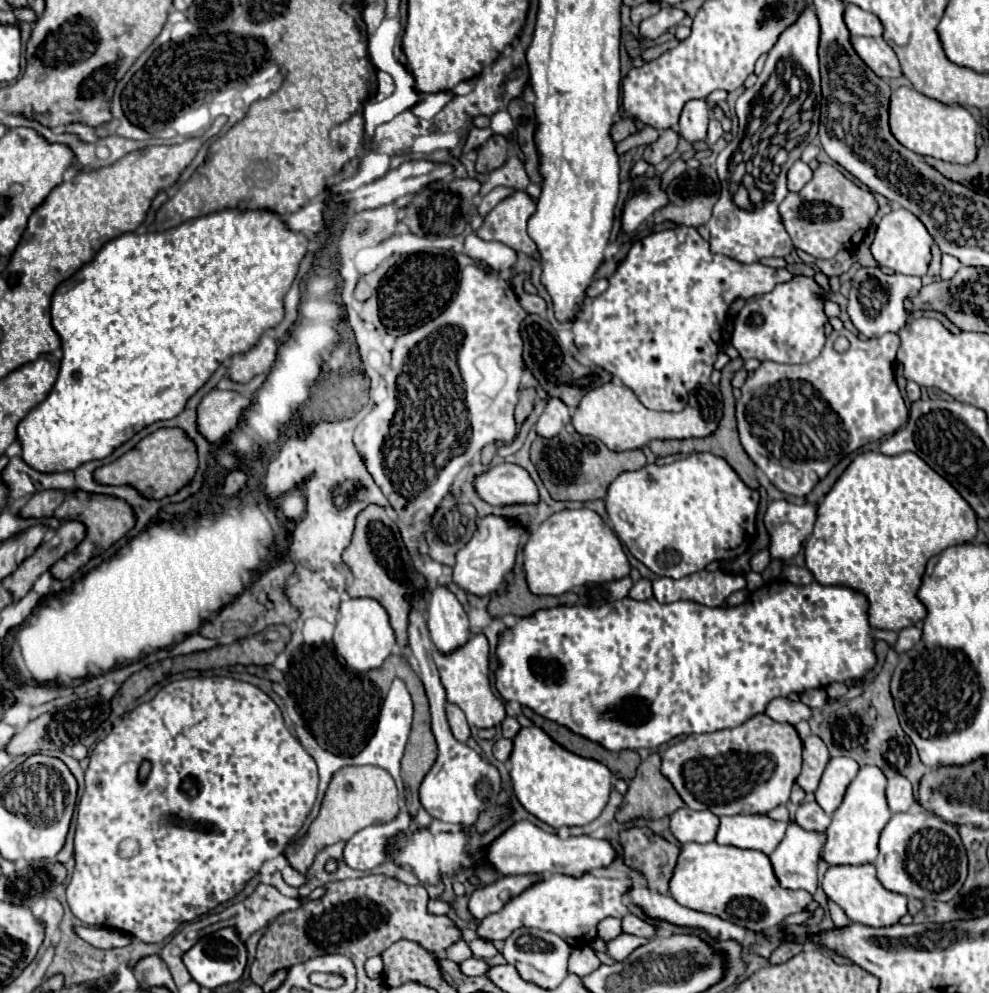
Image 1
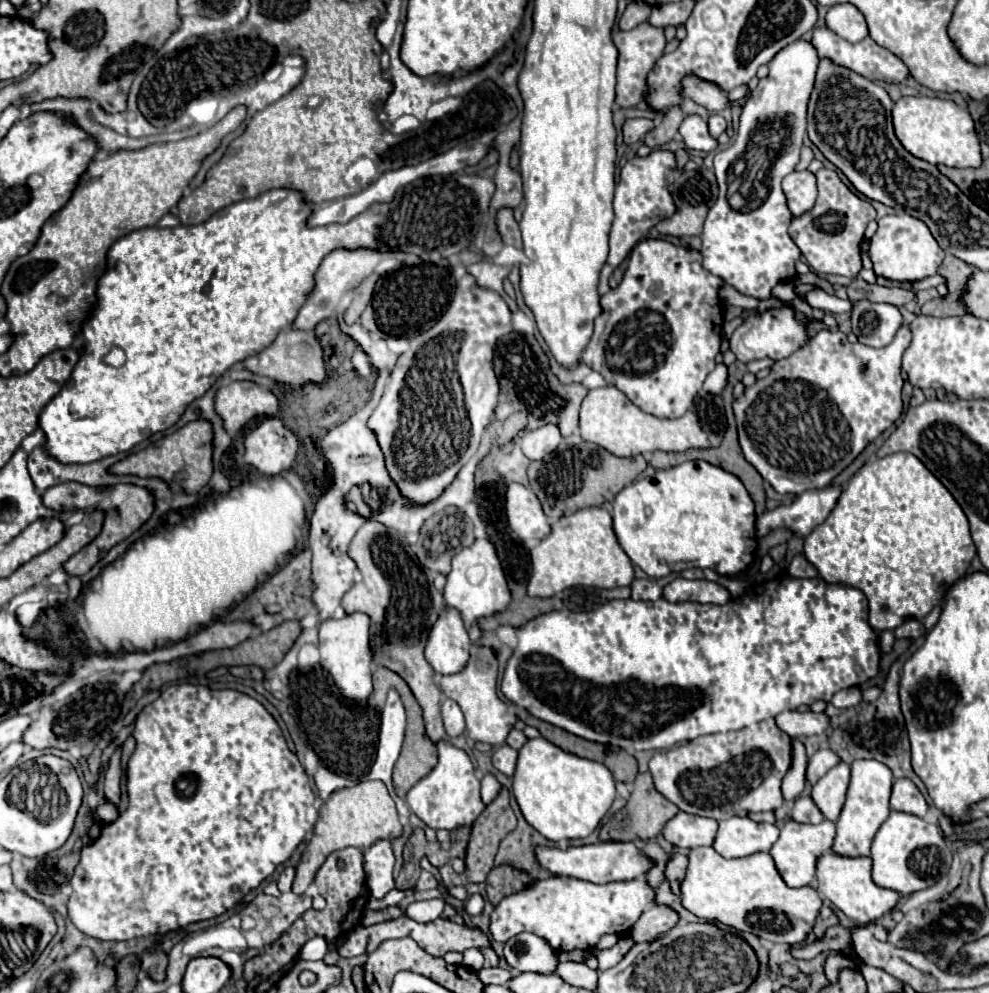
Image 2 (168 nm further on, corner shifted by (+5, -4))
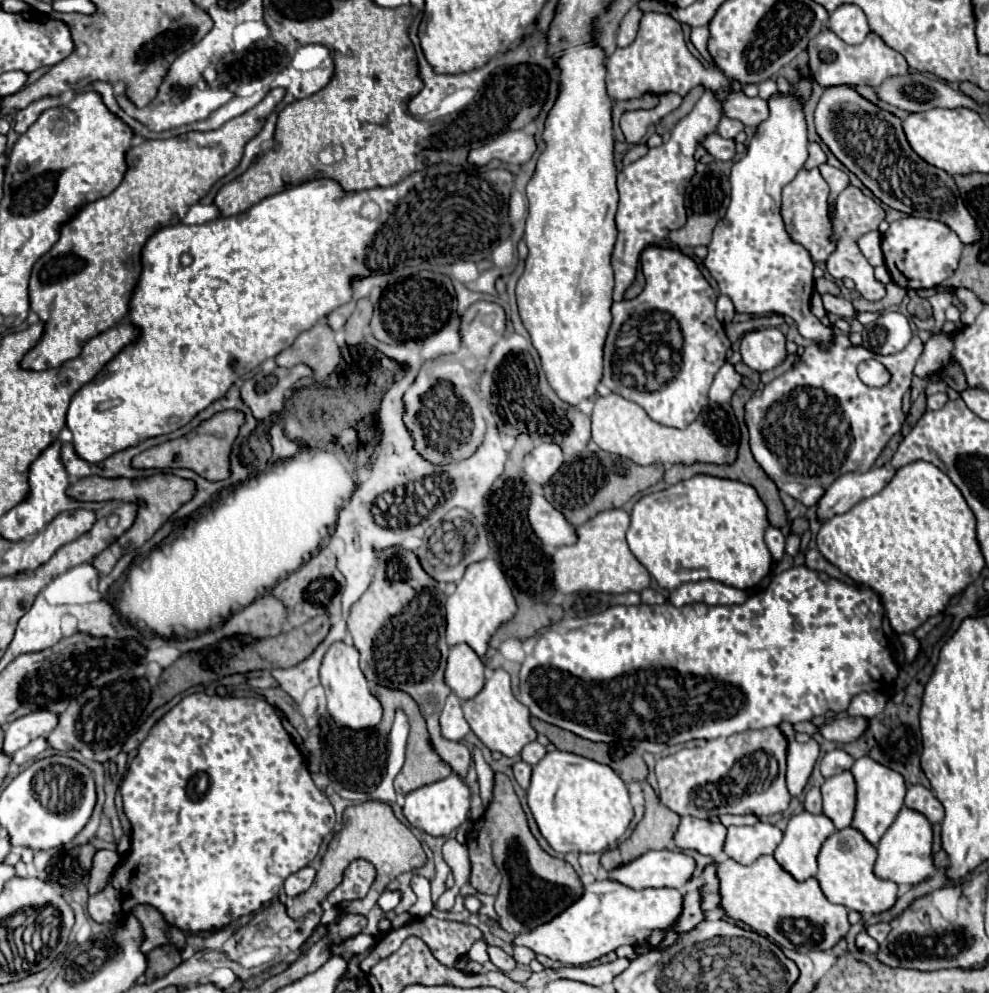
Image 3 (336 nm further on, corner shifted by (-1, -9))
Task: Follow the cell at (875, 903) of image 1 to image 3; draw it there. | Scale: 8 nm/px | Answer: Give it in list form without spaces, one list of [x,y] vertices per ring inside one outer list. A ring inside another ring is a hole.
[[[841,829],[833,833],[825,845],[821,847],[821,853],[817,857],[819,871],[817,871],[817,881],[825,893],[825,897],[831,903],[845,905],[847,909],[853,909],[857,913],[867,913],[867,915],[877,915],[883,911],[889,911],[897,903],[897,885],[891,881],[877,879],[873,873],[877,851],[871,847],[865,837],[853,829]]]

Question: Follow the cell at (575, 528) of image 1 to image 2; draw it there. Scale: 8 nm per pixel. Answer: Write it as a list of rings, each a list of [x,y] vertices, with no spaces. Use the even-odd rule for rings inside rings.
[[[583,508],[571,516],[559,518],[551,526],[551,534],[531,550],[533,576],[529,580],[529,596],[549,598],[557,592],[573,586],[593,586],[593,588],[617,588],[629,586],[635,578],[633,564],[629,556],[619,546],[611,514],[605,508]]]

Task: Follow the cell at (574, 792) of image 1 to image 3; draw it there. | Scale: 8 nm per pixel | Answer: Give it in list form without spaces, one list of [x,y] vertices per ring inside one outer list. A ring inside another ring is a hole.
[[[549,751],[533,767],[527,803],[541,835],[557,853],[603,853],[625,833],[633,807],[627,785],[607,765],[565,751]]]

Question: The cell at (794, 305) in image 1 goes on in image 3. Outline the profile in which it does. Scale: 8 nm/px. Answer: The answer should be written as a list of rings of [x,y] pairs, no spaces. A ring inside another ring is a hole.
[[[767,327],[755,333],[745,333],[739,351],[747,367],[763,373],[785,361],[785,343],[787,339],[777,327]]]

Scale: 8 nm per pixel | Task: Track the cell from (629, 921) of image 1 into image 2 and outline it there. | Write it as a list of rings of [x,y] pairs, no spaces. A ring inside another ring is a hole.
[[[655,904],[633,924],[631,938],[633,942],[653,942],[661,934],[669,932],[679,922],[679,914],[665,904]]]

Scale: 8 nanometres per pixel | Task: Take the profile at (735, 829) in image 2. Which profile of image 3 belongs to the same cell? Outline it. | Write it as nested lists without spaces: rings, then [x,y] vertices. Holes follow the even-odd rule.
[[[769,823],[753,827],[729,827],[725,841],[725,855],[741,865],[751,865],[763,855],[773,855],[781,843],[783,833]]]

